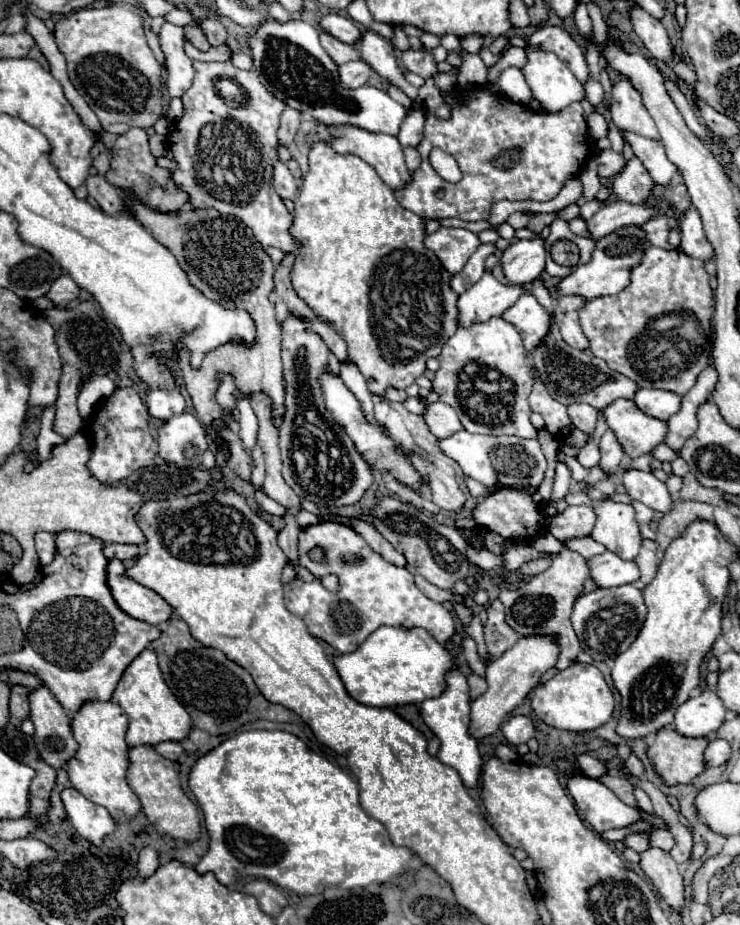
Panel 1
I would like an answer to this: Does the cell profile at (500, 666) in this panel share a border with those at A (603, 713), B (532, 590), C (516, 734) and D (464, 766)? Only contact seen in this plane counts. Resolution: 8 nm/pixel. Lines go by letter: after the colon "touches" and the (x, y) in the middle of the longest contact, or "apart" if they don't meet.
A: touches (532, 689)
B: touches (547, 633)
C: touches (504, 721)
D: touches (469, 724)

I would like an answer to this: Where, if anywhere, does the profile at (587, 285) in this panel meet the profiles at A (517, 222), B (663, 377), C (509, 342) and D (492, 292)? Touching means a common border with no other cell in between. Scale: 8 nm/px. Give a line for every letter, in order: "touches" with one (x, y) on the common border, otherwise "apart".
A: apart
B: touches (630, 279)
C: apart
D: apart

